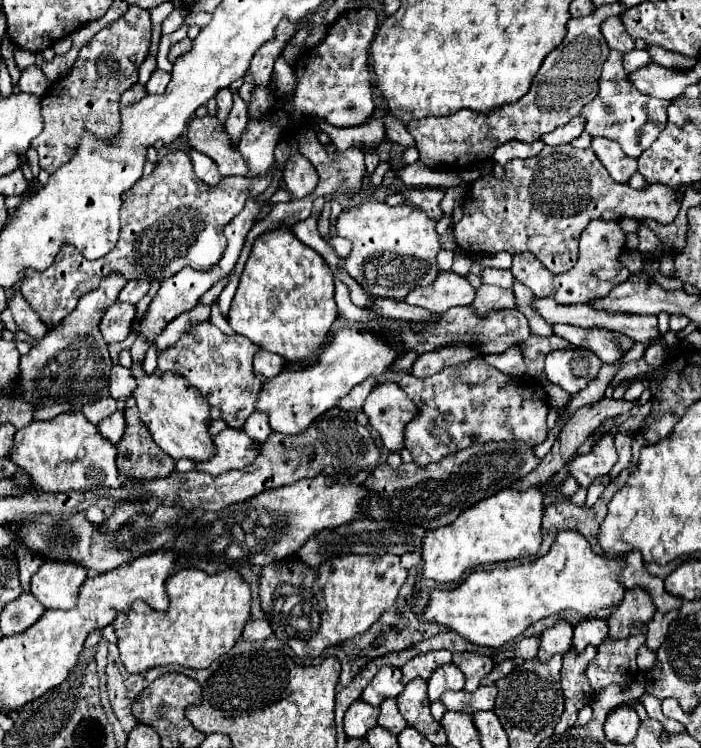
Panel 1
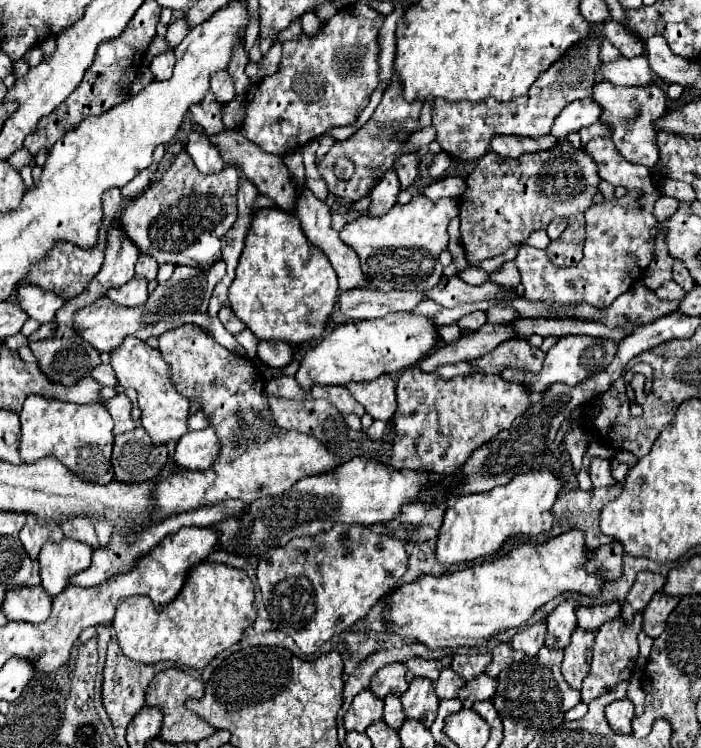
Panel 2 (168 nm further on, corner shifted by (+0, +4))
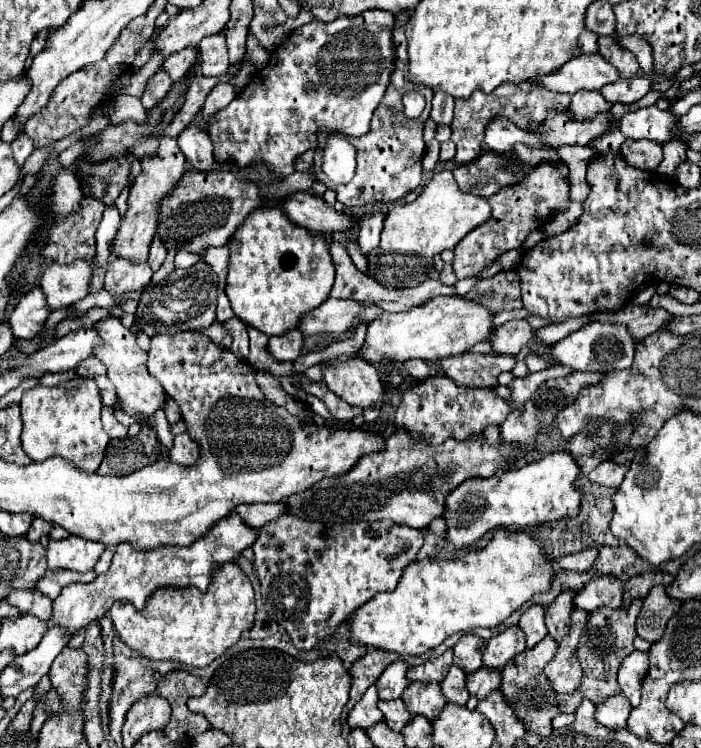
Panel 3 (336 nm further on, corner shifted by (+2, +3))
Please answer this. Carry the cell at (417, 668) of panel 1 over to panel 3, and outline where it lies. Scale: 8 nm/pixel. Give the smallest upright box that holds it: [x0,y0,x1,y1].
[408,650,452,682]

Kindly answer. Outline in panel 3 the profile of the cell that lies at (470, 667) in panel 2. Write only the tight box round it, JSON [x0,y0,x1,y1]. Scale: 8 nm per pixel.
[454,634,484,674]

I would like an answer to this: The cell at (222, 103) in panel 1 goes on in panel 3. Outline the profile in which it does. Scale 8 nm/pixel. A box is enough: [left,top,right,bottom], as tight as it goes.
[198,34,230,76]

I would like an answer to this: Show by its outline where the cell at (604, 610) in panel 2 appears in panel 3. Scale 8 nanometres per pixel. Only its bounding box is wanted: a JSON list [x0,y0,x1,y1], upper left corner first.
[574,576,624,612]

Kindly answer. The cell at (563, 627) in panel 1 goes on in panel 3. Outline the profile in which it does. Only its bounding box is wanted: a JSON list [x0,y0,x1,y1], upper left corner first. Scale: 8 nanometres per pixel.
[546,590,574,642]

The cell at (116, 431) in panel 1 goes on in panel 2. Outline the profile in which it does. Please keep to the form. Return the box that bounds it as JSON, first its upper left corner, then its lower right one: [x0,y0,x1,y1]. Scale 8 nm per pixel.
[106,393,136,435]

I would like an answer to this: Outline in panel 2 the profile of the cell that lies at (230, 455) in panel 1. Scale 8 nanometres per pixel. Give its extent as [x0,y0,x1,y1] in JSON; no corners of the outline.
[174,427,220,471]

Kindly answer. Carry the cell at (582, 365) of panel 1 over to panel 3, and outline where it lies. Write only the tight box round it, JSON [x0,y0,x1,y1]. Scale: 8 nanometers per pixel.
[552,322,636,372]

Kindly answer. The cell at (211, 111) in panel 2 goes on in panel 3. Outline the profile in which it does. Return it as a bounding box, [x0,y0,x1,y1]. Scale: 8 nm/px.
[202,84,236,120]

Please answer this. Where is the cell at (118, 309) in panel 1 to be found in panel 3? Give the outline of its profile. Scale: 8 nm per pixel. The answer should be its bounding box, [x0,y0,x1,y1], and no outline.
[104,258,154,294]

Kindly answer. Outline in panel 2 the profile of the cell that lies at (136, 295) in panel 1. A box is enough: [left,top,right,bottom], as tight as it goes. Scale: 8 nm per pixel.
[136,257,158,281]

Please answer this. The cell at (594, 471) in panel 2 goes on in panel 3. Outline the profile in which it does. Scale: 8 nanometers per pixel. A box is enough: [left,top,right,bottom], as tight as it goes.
[588,460,630,488]

